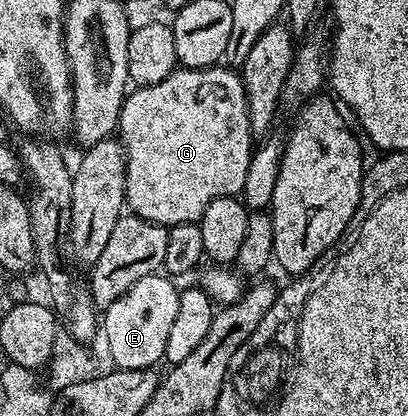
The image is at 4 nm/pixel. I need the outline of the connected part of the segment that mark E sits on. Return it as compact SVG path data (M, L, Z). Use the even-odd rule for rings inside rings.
M156 272L137 280L125 296L113 300L113 304L105 307L101 314L101 334L107 337L107 350L116 367L121 370L149 370L158 367L164 361L163 353L169 337L169 331L173 325L173 319L177 317L177 300L180 287L174 286L170 277Z

